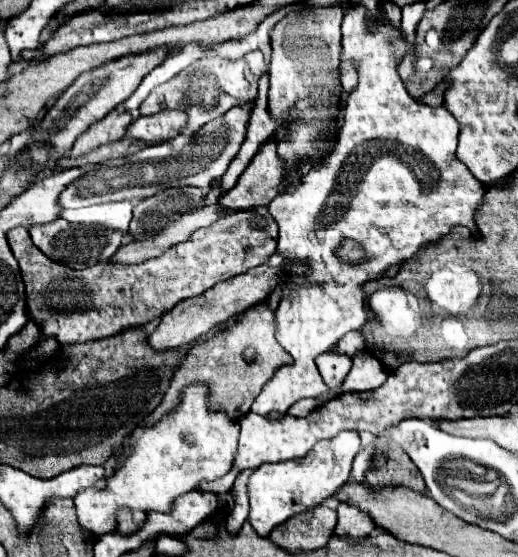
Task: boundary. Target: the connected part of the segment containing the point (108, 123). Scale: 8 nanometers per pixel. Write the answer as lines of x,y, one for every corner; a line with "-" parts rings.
115,108
105,118
91,124
89,130
75,140
75,144
71,148
71,156
83,156
85,152
93,152
103,144
117,142
123,136
123,132
131,120
133,120
133,116
129,112

